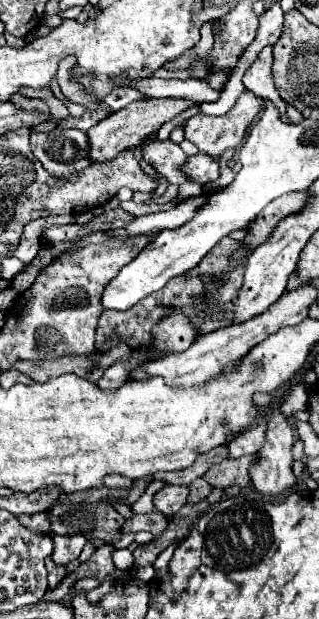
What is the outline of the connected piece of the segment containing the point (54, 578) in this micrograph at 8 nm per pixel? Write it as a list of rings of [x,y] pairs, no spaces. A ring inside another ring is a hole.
[[[47,558],[45,566],[47,566],[47,572],[49,572],[49,588],[53,590],[53,588],[65,578],[67,568],[63,568],[63,566],[55,566],[55,562],[53,562],[51,558]]]

